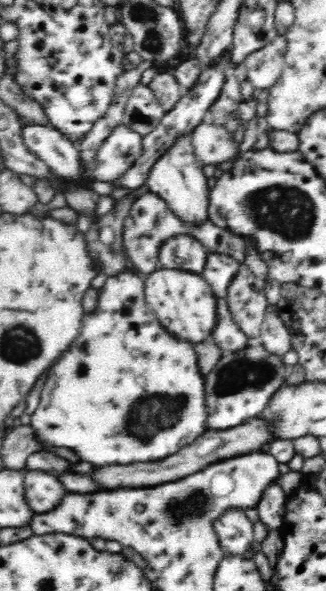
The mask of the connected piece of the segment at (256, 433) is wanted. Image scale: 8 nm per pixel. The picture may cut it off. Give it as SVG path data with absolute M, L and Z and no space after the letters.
M257 417L251 419L249 423L241 425L241 427L233 427L229 431L207 431L201 437L197 437L191 445L183 447L177 455L171 455L165 461L157 461L157 463L137 463L133 467L101 467L93 477L103 483L105 487L157 487L163 485L167 481L177 481L181 477L187 477L195 471L205 469L207 465L221 461L221 459L229 459L235 455L249 454L251 451L259 451L259 447L270 443L272 437L270 435L270 427L261 429L261 423L257 423Z

